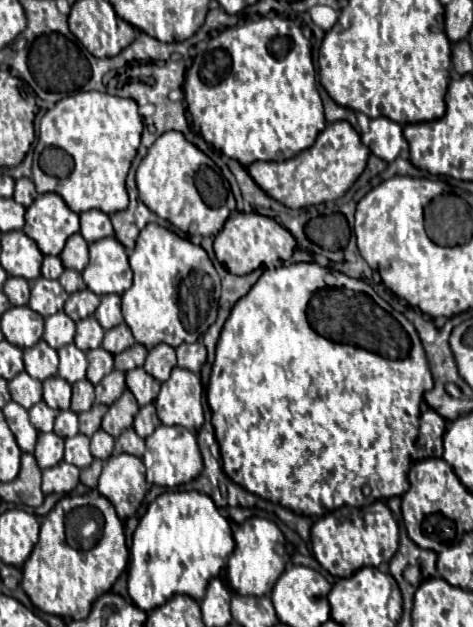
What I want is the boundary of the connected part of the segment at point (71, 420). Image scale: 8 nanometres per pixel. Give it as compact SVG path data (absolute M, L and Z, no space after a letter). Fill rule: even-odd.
M59 411L55 417L55 429L59 437L73 437L79 433L77 429L77 413L73 411Z

